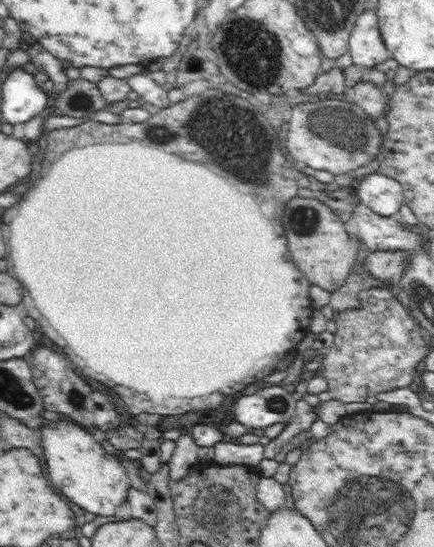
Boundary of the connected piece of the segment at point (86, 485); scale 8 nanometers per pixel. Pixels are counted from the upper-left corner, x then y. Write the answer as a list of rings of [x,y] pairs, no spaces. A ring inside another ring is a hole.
[[[72,422],[49,423],[40,435],[43,435],[49,481],[85,511],[103,517],[115,517],[117,509],[127,501],[131,489],[129,476],[118,457],[109,454],[93,439],[91,433]]]

